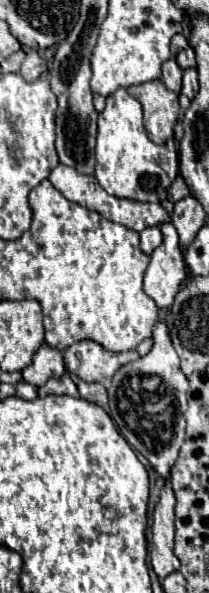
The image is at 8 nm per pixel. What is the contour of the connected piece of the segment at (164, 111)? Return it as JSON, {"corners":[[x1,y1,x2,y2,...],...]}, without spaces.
{"corners":[[150,80,144,84,130,86,128,92,144,108,144,126,148,138,154,144,164,144,168,138,172,138,178,114,181,114,178,94,170,92,162,84,162,80]]}

